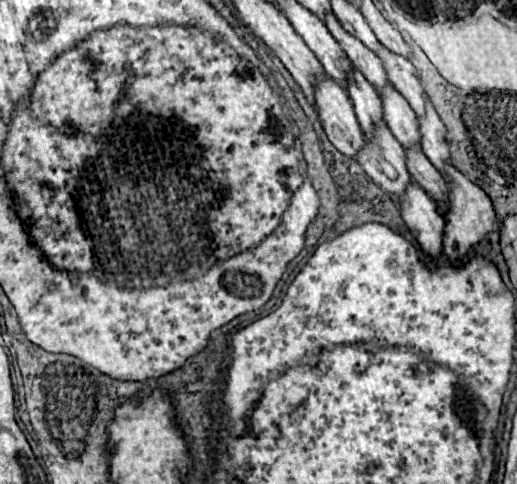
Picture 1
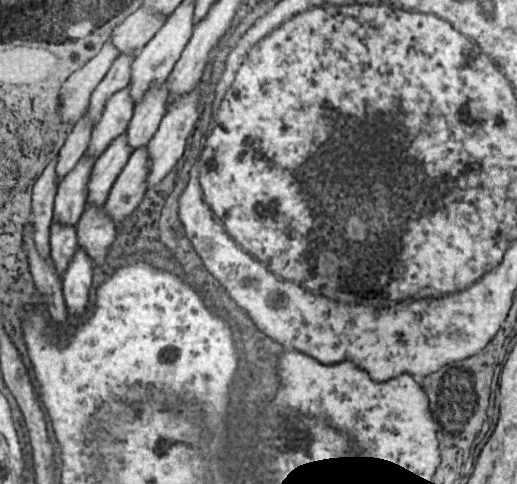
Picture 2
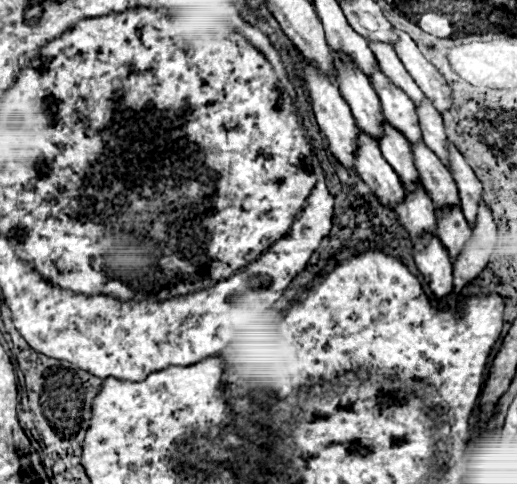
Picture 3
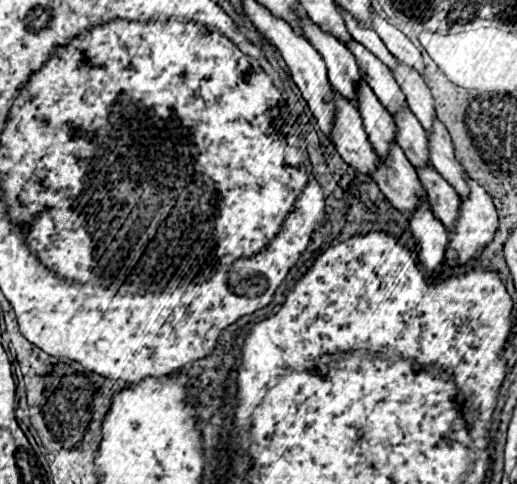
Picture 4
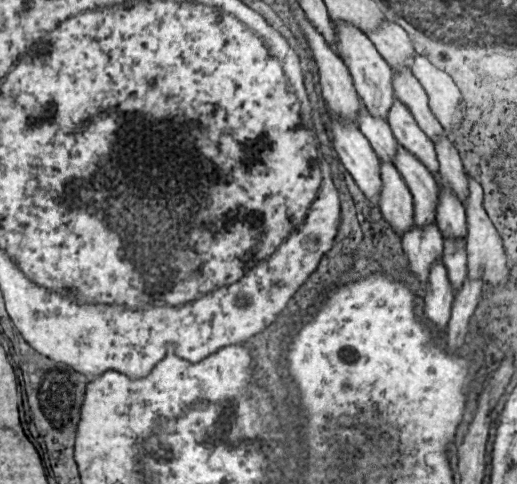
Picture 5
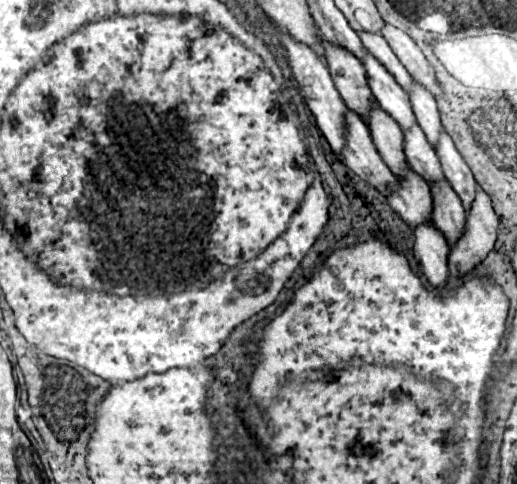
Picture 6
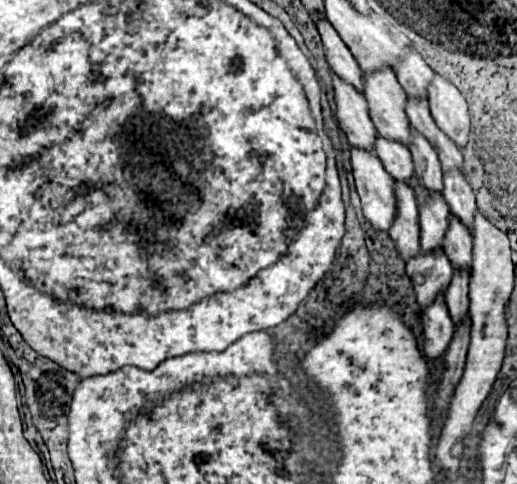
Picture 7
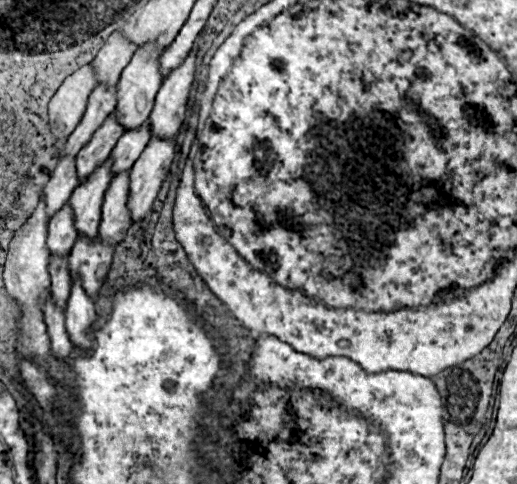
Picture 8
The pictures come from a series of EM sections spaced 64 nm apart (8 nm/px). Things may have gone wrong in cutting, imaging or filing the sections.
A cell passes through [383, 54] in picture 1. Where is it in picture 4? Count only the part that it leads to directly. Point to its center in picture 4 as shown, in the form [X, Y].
[420, 101]

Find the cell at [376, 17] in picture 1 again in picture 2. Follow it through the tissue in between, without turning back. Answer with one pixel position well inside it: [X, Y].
[74, 94]

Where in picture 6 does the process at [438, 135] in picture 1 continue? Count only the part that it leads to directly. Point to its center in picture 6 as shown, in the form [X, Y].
[456, 172]

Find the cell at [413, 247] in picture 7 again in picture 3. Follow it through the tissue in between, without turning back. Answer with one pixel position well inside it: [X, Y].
[385, 183]

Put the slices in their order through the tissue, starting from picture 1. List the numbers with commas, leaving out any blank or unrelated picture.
1, 4, 6, 3, 2, 5, 8, 7

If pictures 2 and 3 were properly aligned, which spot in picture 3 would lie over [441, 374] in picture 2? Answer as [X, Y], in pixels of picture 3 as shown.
[75, 374]

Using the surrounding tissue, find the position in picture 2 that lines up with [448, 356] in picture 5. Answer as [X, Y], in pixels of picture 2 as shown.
[68, 356]

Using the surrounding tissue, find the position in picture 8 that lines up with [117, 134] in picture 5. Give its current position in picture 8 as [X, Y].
[399, 134]

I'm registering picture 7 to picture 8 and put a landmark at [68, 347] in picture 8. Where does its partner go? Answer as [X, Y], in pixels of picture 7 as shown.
[448, 347]

